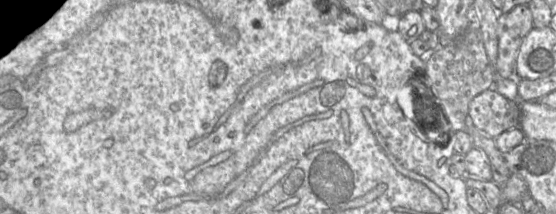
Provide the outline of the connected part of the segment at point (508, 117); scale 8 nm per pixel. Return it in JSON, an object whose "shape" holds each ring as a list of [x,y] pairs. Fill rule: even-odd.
{"shape":[[[494,88],[475,96],[469,105],[469,122],[491,138],[519,127],[521,109],[518,101],[499,94]]]}

